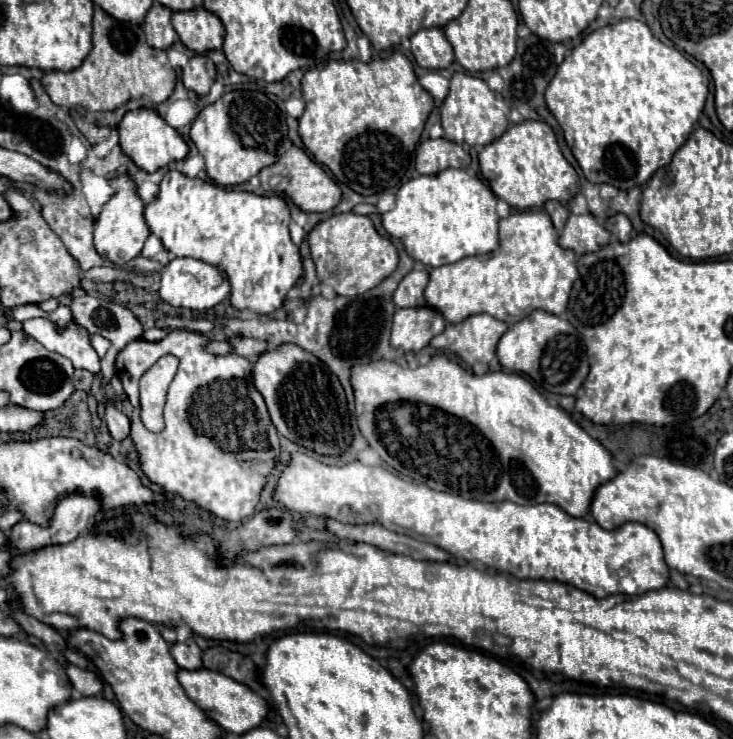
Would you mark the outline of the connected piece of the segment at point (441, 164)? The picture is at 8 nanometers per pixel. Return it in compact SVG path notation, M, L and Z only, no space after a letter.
M426 139L416 151L416 171L420 175L436 175L448 167L466 169L470 165L470 155L464 151L460 157L460 147L446 139Z

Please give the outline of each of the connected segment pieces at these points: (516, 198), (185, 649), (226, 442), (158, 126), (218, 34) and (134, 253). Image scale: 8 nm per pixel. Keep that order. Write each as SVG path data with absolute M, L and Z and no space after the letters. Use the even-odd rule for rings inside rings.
M524 121L520 125L510 125L510 129L486 145L478 155L484 179L498 199L504 199L514 209L542 207L546 201L554 199L568 207L570 199L580 191L578 173L564 159L556 135L544 121Z
M188 639L184 643L174 643L170 647L172 651L172 657L176 659L176 663L182 667L182 669L188 669L188 671L196 671L196 669L202 669L202 651L200 647L194 643L194 639Z
M170 331L170 335L158 343L148 343L136 339L128 343L116 357L116 375L124 385L124 391L134 407L132 417L132 443L138 451L140 469L152 485L160 485L166 493L178 495L184 501L192 501L220 519L242 521L252 517L254 507L258 505L262 485L266 485L266 469L276 467L280 455L280 435L268 417L268 409L260 391L252 385L252 361L240 355L212 355L206 351L208 337L196 331ZM162 355L178 357L178 371L168 389L166 407L164 407L164 429L160 433L150 433L140 421L140 401L138 401L138 381Z
M154 109L128 111L118 125L118 135L122 153L126 153L146 173L154 173L160 167L166 167L168 163L180 161L188 155L188 145L184 143L184 139Z
M204 7L192 11L178 11L172 15L172 25L180 41L196 53L220 49L224 43L224 25L222 21L206 11Z
M120 175L116 179L110 181L110 185L114 187L114 195L112 199L104 205L96 225L94 225L94 247L96 251L108 259L114 265L126 265L128 261L132 261L134 257L138 257L142 253L144 241L150 235L150 229L144 221L144 203L136 193L136 185L132 183L132 179L128 175Z

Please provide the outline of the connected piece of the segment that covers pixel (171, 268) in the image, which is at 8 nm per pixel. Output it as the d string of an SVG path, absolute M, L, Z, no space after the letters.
M176 257L166 265L166 269L160 275L158 295L162 297L162 301L166 301L172 307L206 311L206 309L212 309L214 305L218 305L224 297L228 297L228 293L230 293L230 285L228 285L228 279L224 277L224 273L198 259L190 259L190 257L178 259Z

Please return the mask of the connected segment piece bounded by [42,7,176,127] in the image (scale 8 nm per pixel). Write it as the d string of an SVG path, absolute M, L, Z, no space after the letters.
M100 7L94 9L94 33L92 51L84 63L68 73L52 71L44 73L42 85L50 95L52 103L66 109L80 111L86 119L100 127L108 127L106 113L126 105L128 101L148 101L150 105L160 105L166 101L176 87L176 73L170 69L166 51L152 49L144 41L144 31L140 25L118 23L106 15Z

